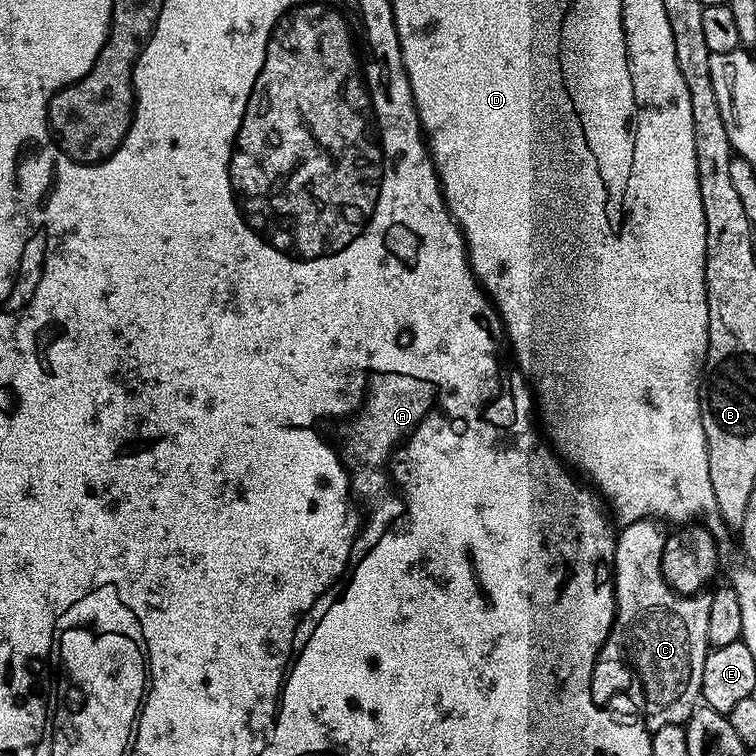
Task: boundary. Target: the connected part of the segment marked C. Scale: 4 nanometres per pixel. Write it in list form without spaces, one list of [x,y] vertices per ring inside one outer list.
[[[649,518],[639,520],[633,524],[625,524],[616,532],[616,549],[614,550],[614,583],[616,586],[616,620],[612,623],[610,634],[606,642],[600,648],[600,653],[596,656],[596,665],[592,671],[592,698],[597,702],[608,702],[611,696],[616,696],[619,692],[629,692],[634,703],[640,707],[639,715],[645,728],[655,730],[662,726],[674,726],[675,724],[687,725],[688,719],[692,717],[692,711],[697,708],[701,699],[700,687],[702,686],[702,666],[706,666],[706,658],[710,651],[708,639],[706,638],[706,618],[710,618],[710,595],[699,594],[692,596],[682,596],[674,592],[667,584],[663,576],[663,552],[666,541],[666,533],[657,521]]]

